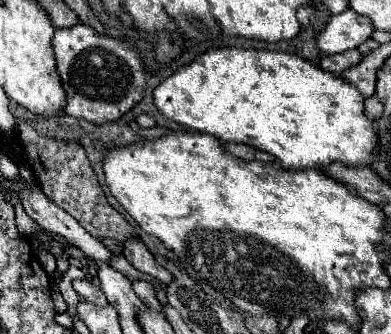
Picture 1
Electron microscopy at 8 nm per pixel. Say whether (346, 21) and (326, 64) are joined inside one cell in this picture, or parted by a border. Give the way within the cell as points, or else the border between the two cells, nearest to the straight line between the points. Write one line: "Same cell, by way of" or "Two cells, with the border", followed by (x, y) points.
Two cells, with the border (324, 55), (333, 55), (343, 53), (352, 49), (358, 49)

